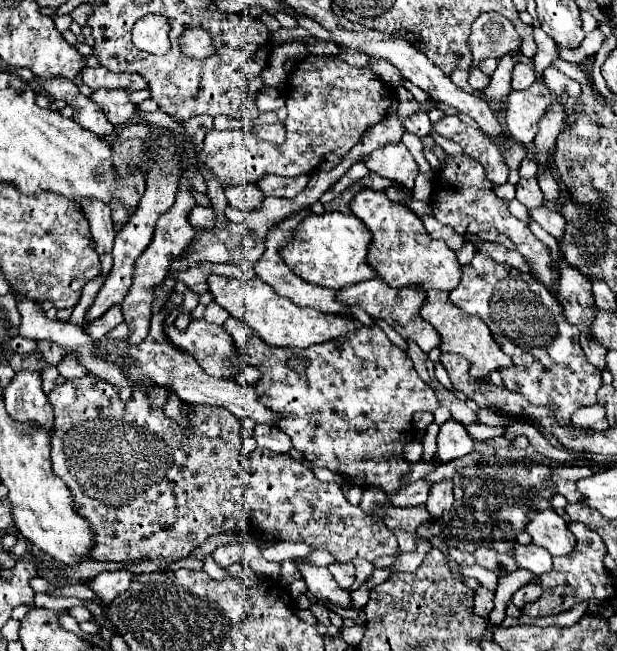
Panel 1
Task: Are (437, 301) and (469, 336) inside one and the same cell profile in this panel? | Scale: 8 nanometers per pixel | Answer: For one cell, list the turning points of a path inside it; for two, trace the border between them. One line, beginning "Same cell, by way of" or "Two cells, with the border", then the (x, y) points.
Same cell, by way of (455, 332)

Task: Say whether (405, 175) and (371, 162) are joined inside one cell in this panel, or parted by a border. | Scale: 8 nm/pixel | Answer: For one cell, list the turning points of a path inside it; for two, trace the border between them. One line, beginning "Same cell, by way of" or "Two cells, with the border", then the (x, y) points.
Same cell, by way of (391, 162)

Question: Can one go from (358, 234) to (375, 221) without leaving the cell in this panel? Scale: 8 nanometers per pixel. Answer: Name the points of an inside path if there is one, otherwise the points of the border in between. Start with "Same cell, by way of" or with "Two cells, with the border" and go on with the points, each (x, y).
Two cells, with the border (351, 214), (358, 217), (372, 232), (373, 239), (368, 251), (368, 261), (371, 266), (374, 266), (376, 275)

